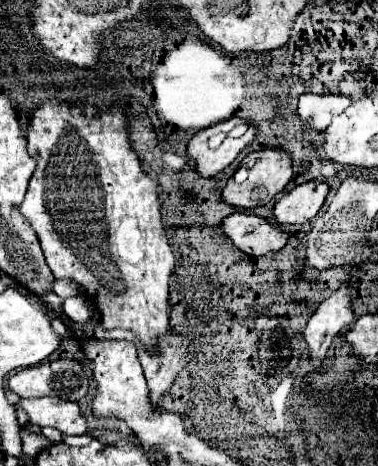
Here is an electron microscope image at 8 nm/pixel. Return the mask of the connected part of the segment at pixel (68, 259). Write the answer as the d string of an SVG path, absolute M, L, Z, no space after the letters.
M54 97L36 107L26 137L28 153L38 165L20 211L30 219L48 267L56 279L72 279L86 291L86 299L100 309L102 325L106 329L130 329L150 349L154 339L170 327L168 281L174 267L174 255L162 225L158 183L144 173L140 159L132 149L124 109L98 109L80 101L60 103Z

